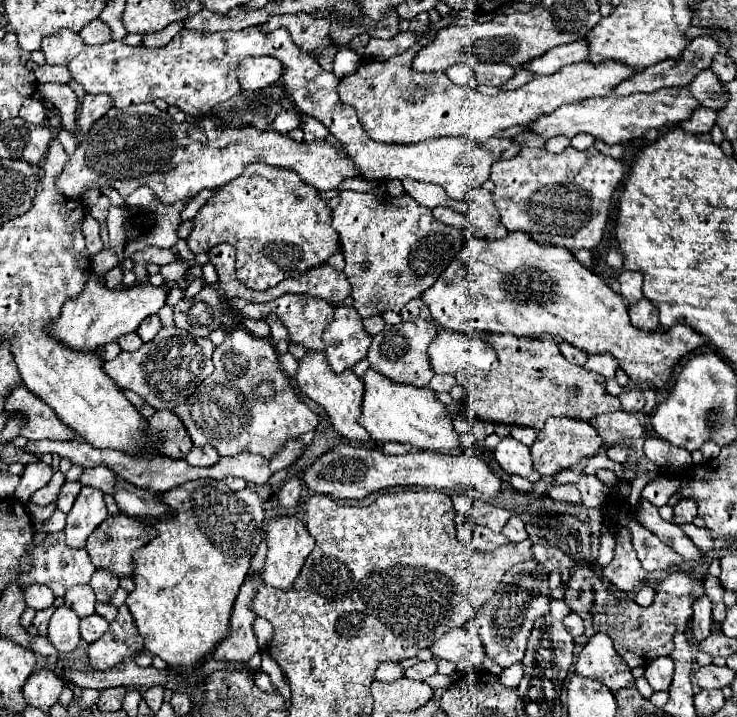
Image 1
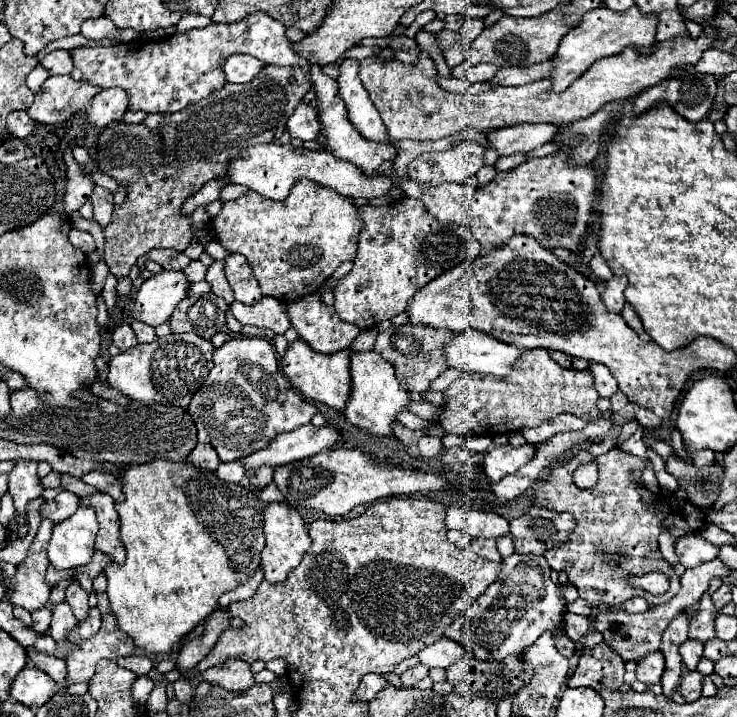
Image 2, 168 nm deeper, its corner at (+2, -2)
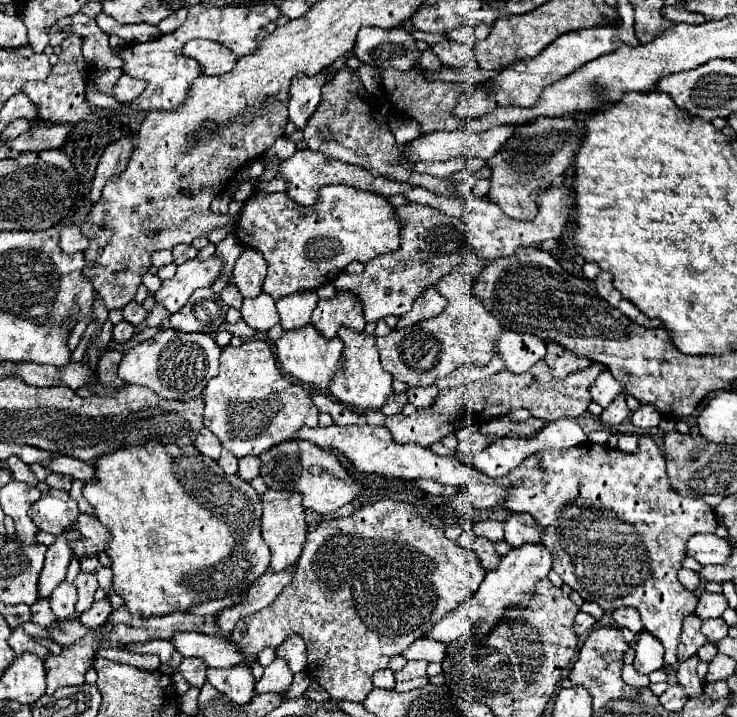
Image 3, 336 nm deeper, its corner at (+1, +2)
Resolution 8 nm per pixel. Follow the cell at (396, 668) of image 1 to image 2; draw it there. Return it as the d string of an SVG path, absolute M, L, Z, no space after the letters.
M367 673L367 675L363 677L359 689L357 689L357 697L359 697L361 701L371 701L371 699L375 699L375 695L377 695L381 689L385 689L387 685L389 685L389 683L387 683L387 679L385 679L383 675L379 675L379 673Z

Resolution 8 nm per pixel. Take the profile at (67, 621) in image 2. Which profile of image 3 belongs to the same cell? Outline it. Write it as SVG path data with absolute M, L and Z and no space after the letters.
M60 583L54 593L50 595L50 605L58 621L66 621L74 615L74 603L76 603L76 585L74 583Z

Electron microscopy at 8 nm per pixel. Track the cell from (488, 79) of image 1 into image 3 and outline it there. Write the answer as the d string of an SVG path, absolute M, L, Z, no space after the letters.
M444 39L444 41L436 43L436 45L432 45L430 49L448 67L472 67L472 65L476 65L476 61L472 57L472 49L462 45L462 43Z

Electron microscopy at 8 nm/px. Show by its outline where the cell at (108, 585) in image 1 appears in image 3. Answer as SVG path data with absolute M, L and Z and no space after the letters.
M80 513L78 519L72 523L72 529L76 529L82 537L82 543L86 545L86 553L98 553L104 551L108 541L108 529L88 513Z

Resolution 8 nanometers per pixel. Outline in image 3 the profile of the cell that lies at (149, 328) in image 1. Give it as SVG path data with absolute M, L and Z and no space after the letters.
M130 301L128 305L124 305L122 307L122 313L124 313L124 319L128 321L128 323L132 323L132 325L140 325L144 319L146 319L146 311L144 311L144 307L142 305L138 305L136 301Z

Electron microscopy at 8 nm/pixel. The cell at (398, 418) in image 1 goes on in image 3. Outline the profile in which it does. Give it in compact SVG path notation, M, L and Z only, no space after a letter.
M340 327L338 337L344 341L344 351L340 365L330 381L330 395L340 399L346 405L352 405L360 411L364 409L380 409L386 403L386 397L392 393L392 377L382 369L378 351L374 347L374 335L358 333L350 327Z

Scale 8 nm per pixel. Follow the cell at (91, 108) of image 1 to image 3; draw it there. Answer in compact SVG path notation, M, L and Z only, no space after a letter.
M122 75L120 81L114 87L114 99L122 101L122 103L130 103L132 99L138 99L146 89L146 81L144 79L134 79L128 75Z

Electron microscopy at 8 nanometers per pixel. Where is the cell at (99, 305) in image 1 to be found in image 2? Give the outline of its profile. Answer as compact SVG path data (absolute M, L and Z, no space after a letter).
M161 271L143 281L129 305L121 311L121 317L157 327L167 321L175 305L187 297L187 289L189 281L183 271Z

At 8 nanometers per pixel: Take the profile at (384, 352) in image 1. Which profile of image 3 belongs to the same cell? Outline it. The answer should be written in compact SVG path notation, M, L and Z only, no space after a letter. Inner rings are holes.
M468 247L468 251L464 251L462 263L448 275L440 277L438 283L434 283L436 290L448 301L444 311L436 317L420 321L420 325L412 327L412 331L394 331L386 337L376 339L376 349L380 353L384 371L410 387L426 387L462 365L488 365L492 355L498 351L498 339L504 331L504 325L484 307L484 303L474 295L472 289L486 265L488 261L478 257L476 251ZM416 331L420 335L416 335Z

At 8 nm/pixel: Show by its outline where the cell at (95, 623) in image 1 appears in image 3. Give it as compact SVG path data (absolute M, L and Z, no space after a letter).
M104 599L104 601L94 601L92 607L90 607L88 611L84 611L78 619L80 619L88 629L96 629L96 627L100 627L100 625L108 619L110 613L112 613L112 605L110 605L108 599Z

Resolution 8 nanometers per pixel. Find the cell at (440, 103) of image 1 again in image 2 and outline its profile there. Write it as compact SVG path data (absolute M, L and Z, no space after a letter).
M705 27L699 39L675 39L675 43L657 43L653 55L639 55L635 49L625 49L621 55L613 55L593 63L579 81L573 81L563 93L555 93L551 89L551 79L535 81L521 87L497 87L477 97L467 97L461 93L449 93L437 83L437 69L433 59L425 49L419 47L417 63L401 63L397 59L385 61L367 57L361 61L359 79L367 89L373 105L377 107L385 127L387 137L391 141L413 139L413 141L437 141L441 137L449 137L461 133L463 129L475 129L481 133L489 133L501 127L511 127L517 123L573 123L583 117L593 115L605 103L635 97L643 89L669 79L671 73L685 65L695 65L699 61L699 53L709 49L713 41L719 37L719 31L713 27Z

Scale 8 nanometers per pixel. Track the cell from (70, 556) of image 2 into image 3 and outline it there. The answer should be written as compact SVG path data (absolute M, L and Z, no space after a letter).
M76 531L62 533L56 537L56 543L52 547L48 547L46 563L44 563L44 569L40 573L40 581L38 581L42 599L48 599L50 593L64 581L66 567L70 561L70 553L72 553L70 539L76 539L76 537L78 537Z

